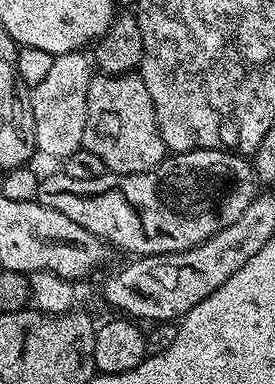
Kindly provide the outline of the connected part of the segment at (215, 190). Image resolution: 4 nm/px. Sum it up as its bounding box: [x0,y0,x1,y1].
[36,150,259,256]

